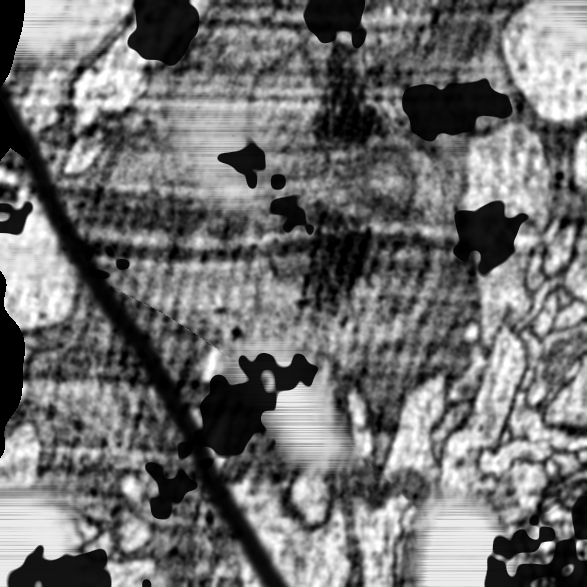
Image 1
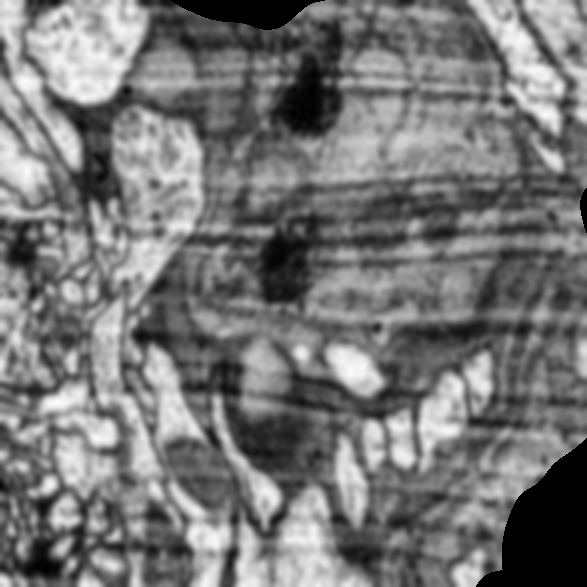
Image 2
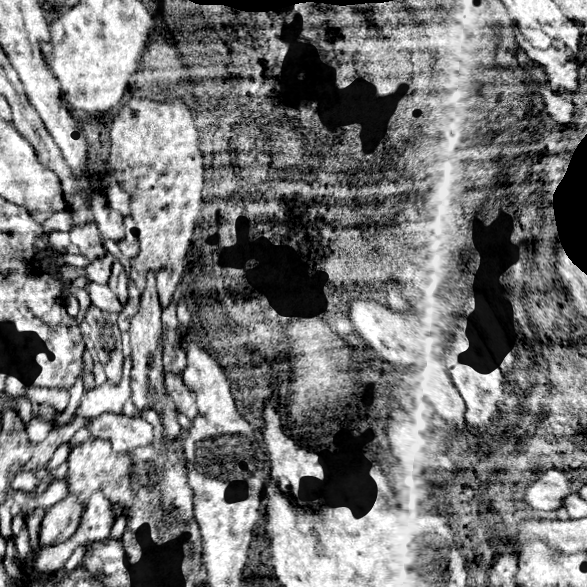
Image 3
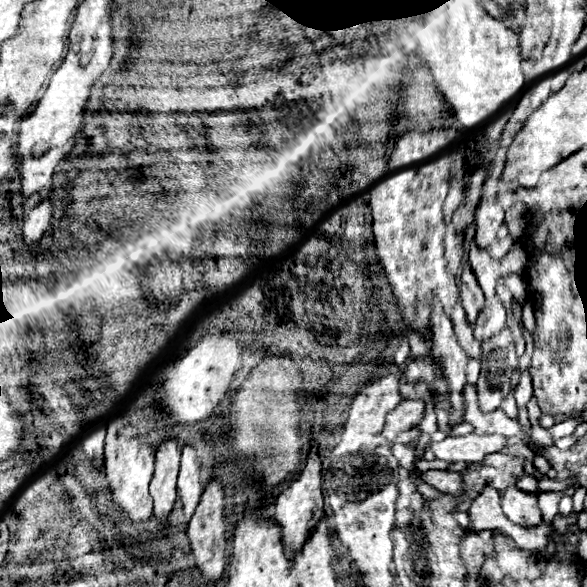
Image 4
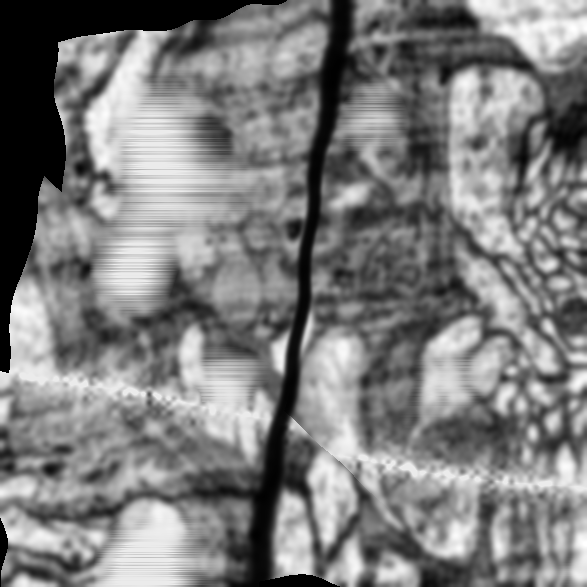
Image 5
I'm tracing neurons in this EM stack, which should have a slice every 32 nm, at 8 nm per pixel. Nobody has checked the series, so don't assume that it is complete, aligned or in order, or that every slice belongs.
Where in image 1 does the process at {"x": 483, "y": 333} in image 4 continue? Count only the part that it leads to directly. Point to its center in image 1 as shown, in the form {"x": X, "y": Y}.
{"x": 568, "y": 317}

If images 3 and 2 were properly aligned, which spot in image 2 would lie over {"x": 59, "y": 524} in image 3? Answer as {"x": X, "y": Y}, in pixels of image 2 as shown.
{"x": 66, "y": 512}

